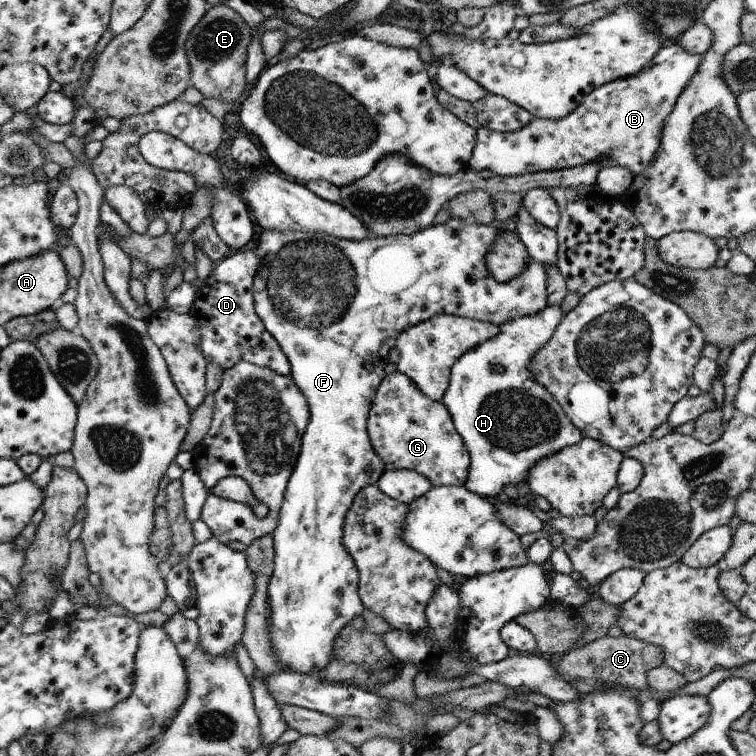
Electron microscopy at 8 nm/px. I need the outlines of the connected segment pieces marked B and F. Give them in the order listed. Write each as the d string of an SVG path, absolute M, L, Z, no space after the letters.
M672 44L657 50L654 58L652 58L652 64L646 66L640 74L626 76L626 78L620 78L594 88L590 94L584 96L582 102L576 106L576 110L570 112L564 118L552 120L532 117L524 128L520 128L516 132L502 133L479 127L468 168L474 172L490 169L497 175L507 177L568 170L569 168L584 166L588 162L600 160L602 168L611 166L628 168L636 178L656 158L656 154L660 150L664 121L676 106L676 101L684 88L688 86L688 82L692 80L692 76L696 74L700 62L702 62L702 55L690 54L680 44Z
M451 218L444 224L430 225L426 230L414 234L414 236L387 236L373 237L366 240L340 240L333 236L322 234L311 234L305 232L276 232L276 230L265 230L258 240L254 241L256 246L256 254L260 258L260 266L253 280L253 301L254 310L264 323L264 328L276 339L280 345L282 352L290 361L291 370L290 376L296 382L296 386L304 393L307 403L309 404L310 422L302 435L302 444L300 454L293 469L292 476L286 487L286 494L282 501L278 526L272 532L274 536L274 568L273 573L268 583L267 602L270 602L270 642L272 642L272 650L274 656L282 662L282 666L286 666L288 671L296 674L304 674L304 676L316 676L318 672L322 672L330 658L334 658L334 640L338 636L338 632L346 625L350 625L351 621L362 616L364 605L359 595L359 574L356 570L352 556L346 552L344 544L342 544L342 528L344 528L344 518L347 516L354 497L365 486L377 484L380 476L386 471L384 462L380 460L380 456L376 454L376 450L372 448L370 436L368 436L367 420L376 389L380 386L382 380L386 376L384 366L389 362L388 354L390 350L396 346L396 338L402 334L403 330L416 326L420 322L424 322L433 316L440 316L446 312L448 315L461 316L462 318L470 318L470 320L479 320L480 322L488 322L488 324L496 324L502 326L508 320L516 320L516 318L524 318L524 316L534 316L538 312L542 312L548 306L548 286L546 286L546 270L544 265L539 261L532 261L526 264L526 270L512 278L506 284L500 284L492 278L492 274L486 268L486 254L490 252L490 246L498 240L499 230L494 226L485 224L476 224L470 222L469 219Z

